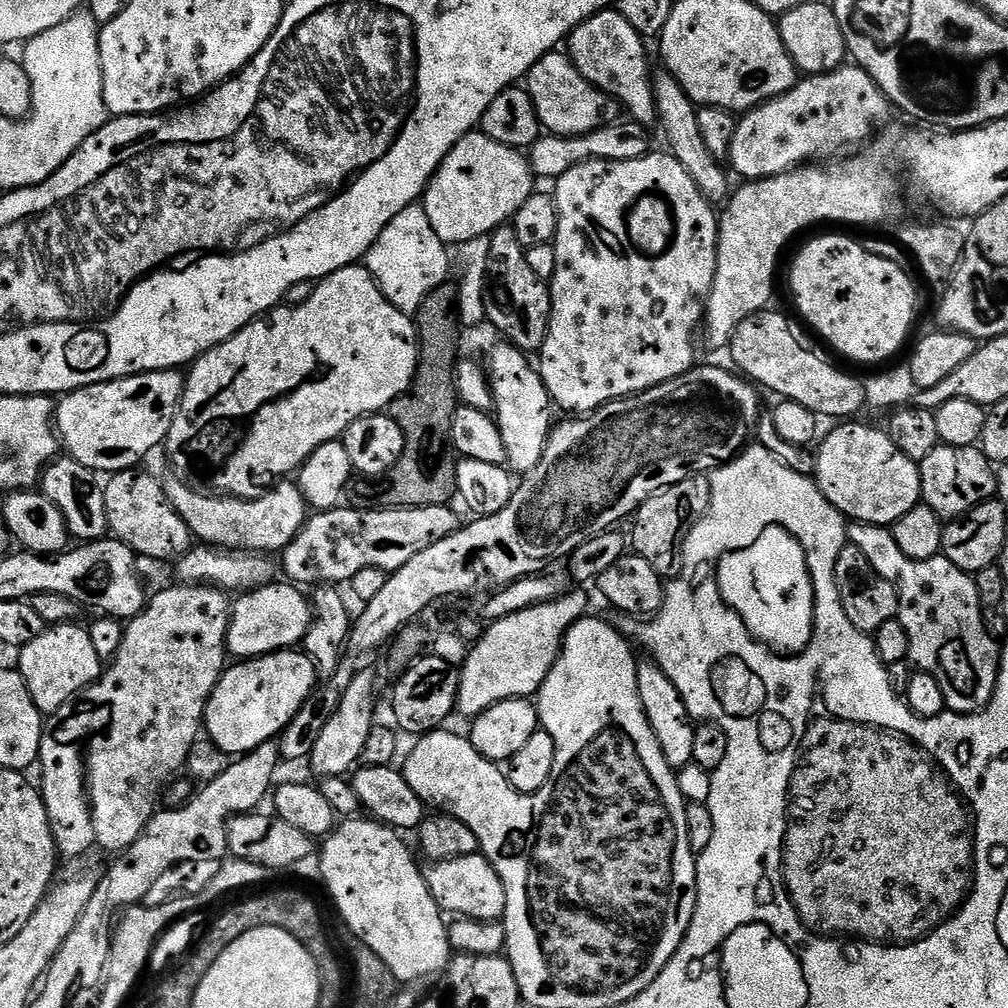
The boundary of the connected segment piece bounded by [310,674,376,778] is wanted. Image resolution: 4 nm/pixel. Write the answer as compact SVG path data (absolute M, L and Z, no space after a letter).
M364 674L356 677L356 681L346 690L334 718L326 722L326 727L318 737L318 743L315 744L310 757L310 765L312 764L313 770L317 772L317 777L347 777L361 763L366 738L370 738L370 730L374 727L372 715L376 712L376 684L367 680L368 678Z

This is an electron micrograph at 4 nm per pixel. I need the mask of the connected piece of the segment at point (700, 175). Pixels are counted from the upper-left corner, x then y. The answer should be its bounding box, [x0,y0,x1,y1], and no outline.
[652,70,730,202]

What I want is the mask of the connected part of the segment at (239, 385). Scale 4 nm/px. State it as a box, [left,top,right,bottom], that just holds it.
[166,266,420,500]

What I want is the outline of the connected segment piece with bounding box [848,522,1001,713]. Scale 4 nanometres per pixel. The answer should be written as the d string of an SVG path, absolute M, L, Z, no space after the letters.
M848 524L848 540L866 558L870 558L870 566L882 574L882 578L890 581L900 595L899 619L910 638L908 660L916 663L921 672L929 672L938 678L938 686L944 691L945 705L953 712L980 712L992 701L992 693L996 690L999 674L999 656L1001 641L988 629L984 621L984 604L980 601L980 588L967 572L958 570L954 562L950 562L943 554L929 560L906 558L902 550L898 550L898 542L894 542L891 531L879 524Z

